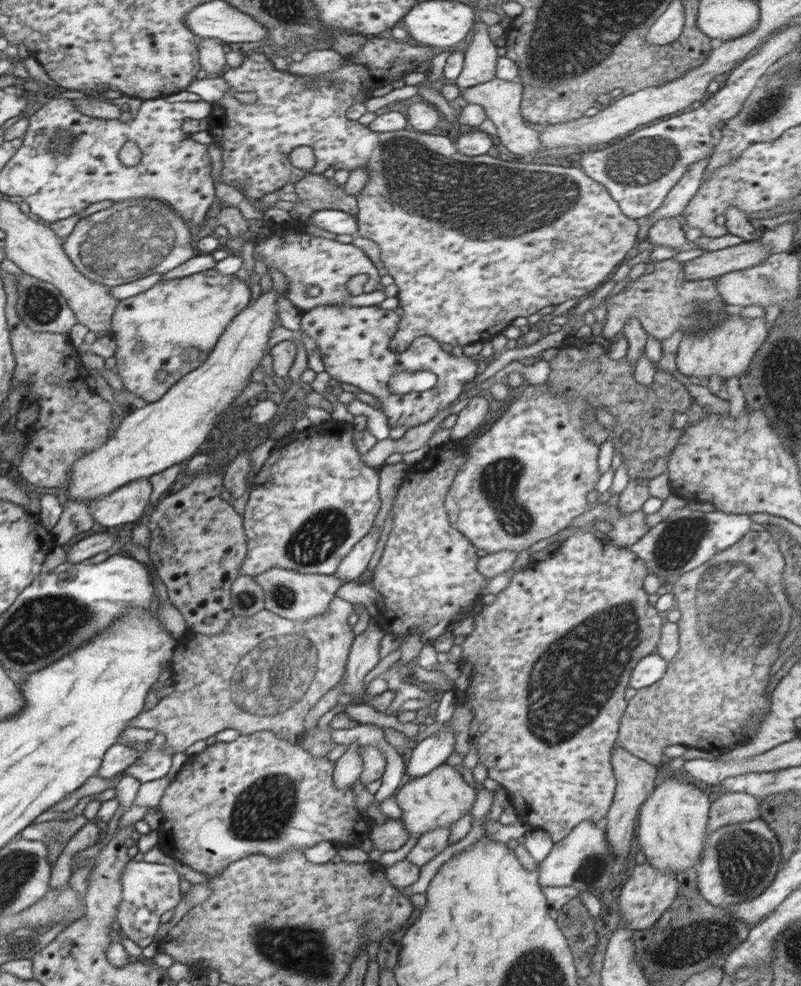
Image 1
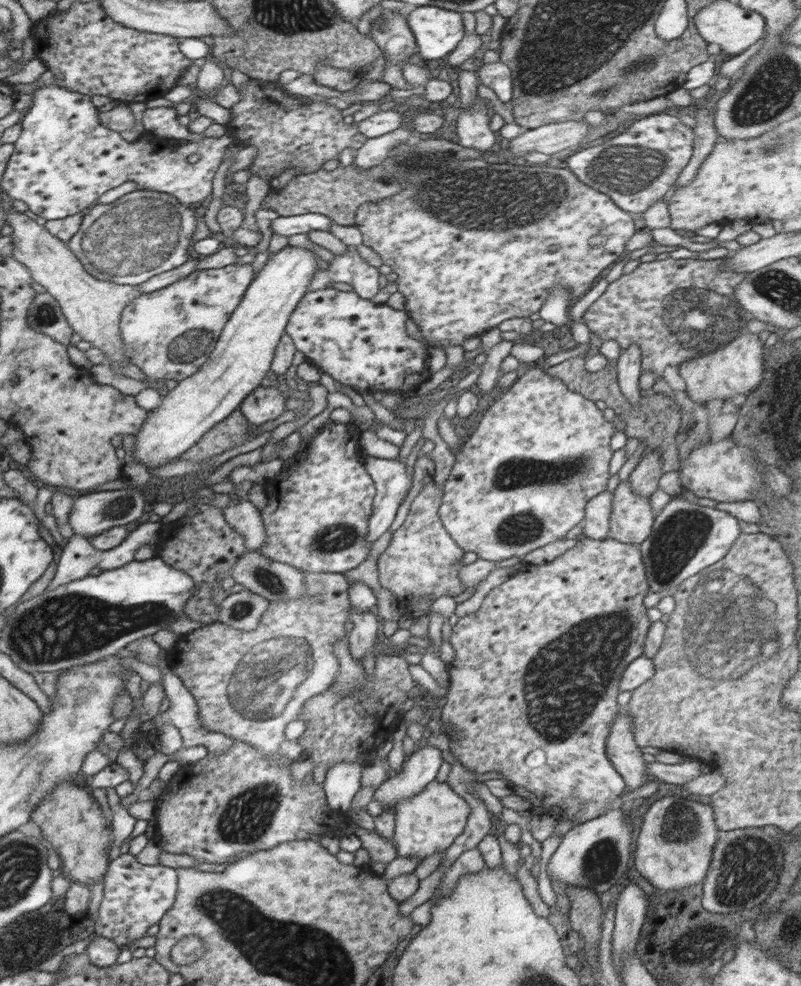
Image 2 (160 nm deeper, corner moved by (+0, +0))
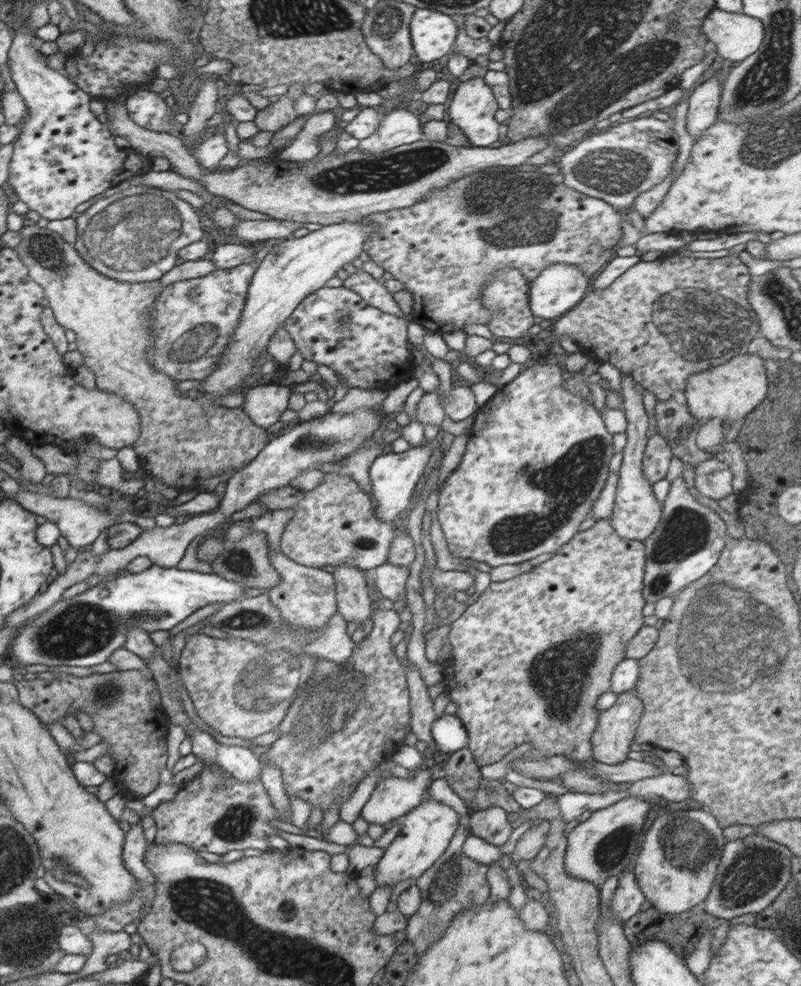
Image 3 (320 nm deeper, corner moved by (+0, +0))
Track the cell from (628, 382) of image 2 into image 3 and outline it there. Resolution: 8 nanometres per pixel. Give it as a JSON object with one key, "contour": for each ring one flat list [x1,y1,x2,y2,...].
{"contour":[[630,372,622,373,620,394,624,399,622,404,623,412,627,418,627,443,623,448,623,461,619,468,619,481,613,506,613,514,610,516,614,530,620,538,630,541,648,540,656,530,661,517,663,516,663,503,653,493,651,485,642,472,642,459,649,440,646,432,649,428,649,416,643,405,643,395,635,390,636,382]]}

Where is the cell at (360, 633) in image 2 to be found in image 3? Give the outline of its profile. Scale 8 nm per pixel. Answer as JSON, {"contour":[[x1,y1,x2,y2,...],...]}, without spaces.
{"contour":[[338,565,333,577,337,592,337,610,347,622,362,622,371,618,373,603,370,601,364,571,352,565]]}

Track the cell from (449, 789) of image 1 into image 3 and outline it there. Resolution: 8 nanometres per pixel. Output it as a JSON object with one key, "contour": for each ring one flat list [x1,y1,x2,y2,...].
{"contour":[[432,798,412,809,404,815,398,835,385,849,379,862,374,865,377,887,385,884,396,885,399,881,408,879,417,880,442,856,459,826,456,810]]}

